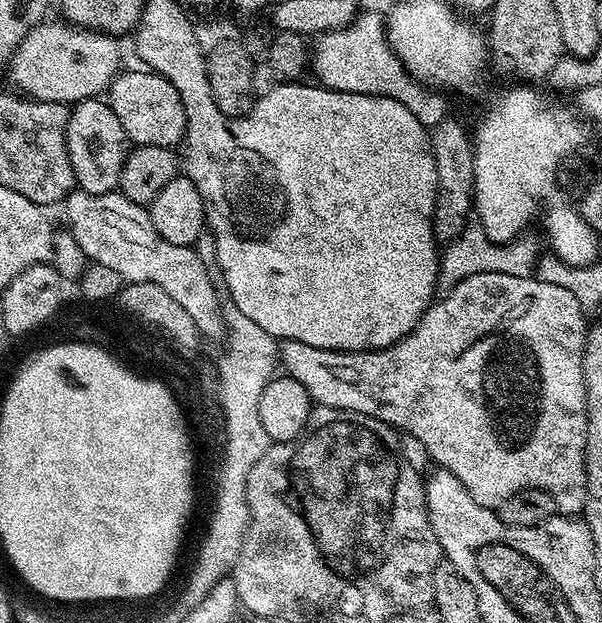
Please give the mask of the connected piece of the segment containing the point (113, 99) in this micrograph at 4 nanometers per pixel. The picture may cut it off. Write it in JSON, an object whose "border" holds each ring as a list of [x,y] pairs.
{"border":[[[136,67],[130,73],[118,72],[107,90],[111,111],[115,111],[119,123],[123,123],[126,138],[134,146],[150,145],[173,149],[185,140],[185,112],[179,91],[167,78],[145,67]]]}

